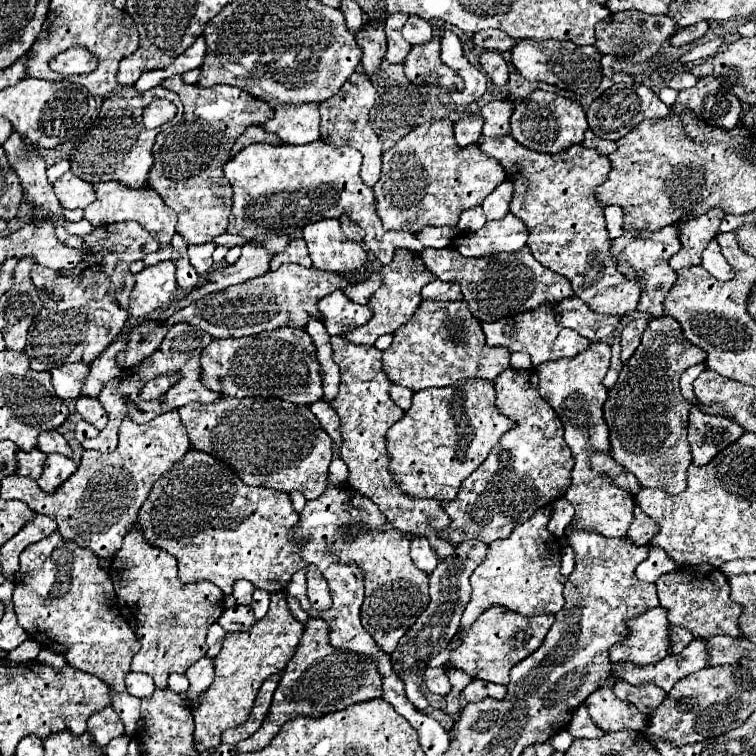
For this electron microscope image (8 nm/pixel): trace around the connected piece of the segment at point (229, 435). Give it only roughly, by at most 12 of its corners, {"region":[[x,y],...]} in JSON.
{"region":[[276,398],[190,402],[190,444],[250,486],[326,488],[332,440]]}

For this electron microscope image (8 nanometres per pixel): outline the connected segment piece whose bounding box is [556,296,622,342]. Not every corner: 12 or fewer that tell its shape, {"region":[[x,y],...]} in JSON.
{"region":[[576,296],[560,300],[562,326],[592,342],[608,338],[622,322],[596,314]]}

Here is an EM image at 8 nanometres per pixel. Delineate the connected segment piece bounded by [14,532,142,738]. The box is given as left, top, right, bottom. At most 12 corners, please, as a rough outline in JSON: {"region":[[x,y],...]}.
{"region":[[52,532],[20,554],[18,624],[106,682],[124,678],[140,640],[96,554]]}

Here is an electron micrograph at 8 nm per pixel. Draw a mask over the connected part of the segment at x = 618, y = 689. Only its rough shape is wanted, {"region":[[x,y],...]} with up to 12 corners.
{"region":[[616,682],[618,698],[632,702],[650,718],[666,698],[650,684]]}

